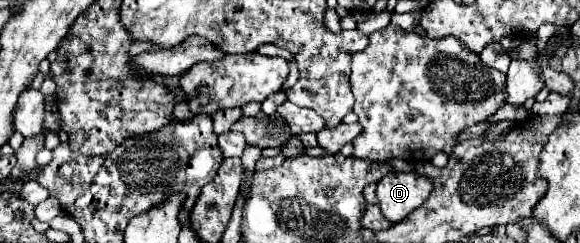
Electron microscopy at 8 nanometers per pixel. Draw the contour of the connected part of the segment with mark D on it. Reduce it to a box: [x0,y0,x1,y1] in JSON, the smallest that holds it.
[377,172,433,220]

